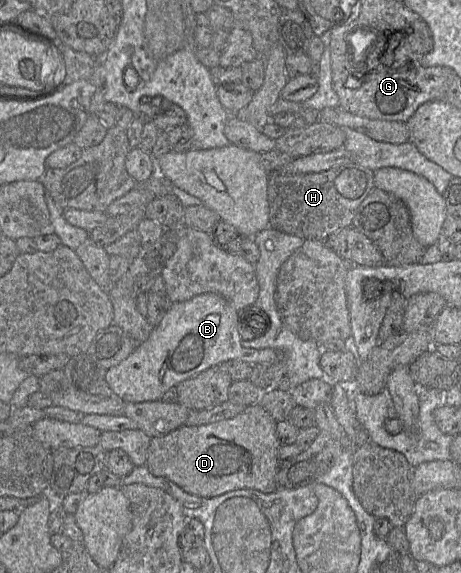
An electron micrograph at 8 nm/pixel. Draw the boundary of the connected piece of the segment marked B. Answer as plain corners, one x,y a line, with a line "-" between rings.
203,293
183,302
171,303
161,322
155,326
146,341
122,362
106,371
106,381
111,390
124,402
160,400
162,395
180,382
191,378
213,366
227,361
242,361
249,364
272,365
279,359
279,353
271,348
244,348
238,333
239,311
220,295

